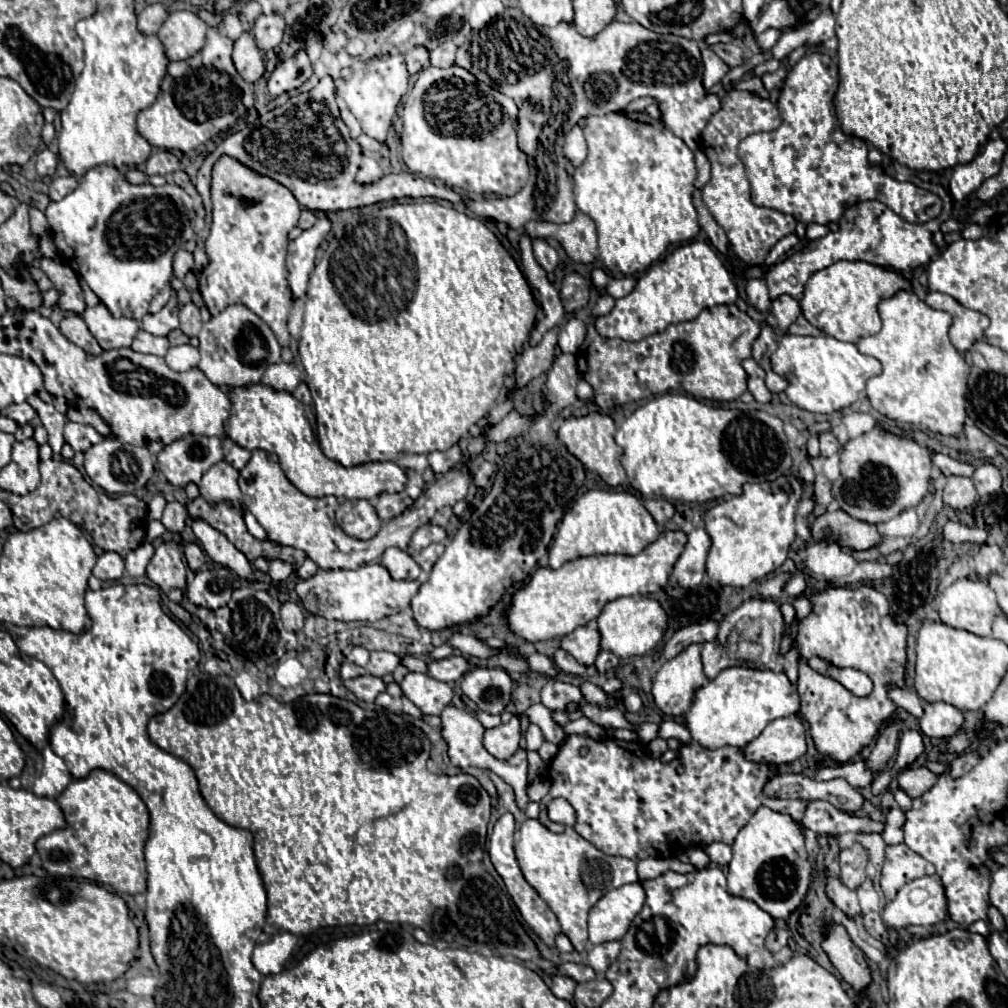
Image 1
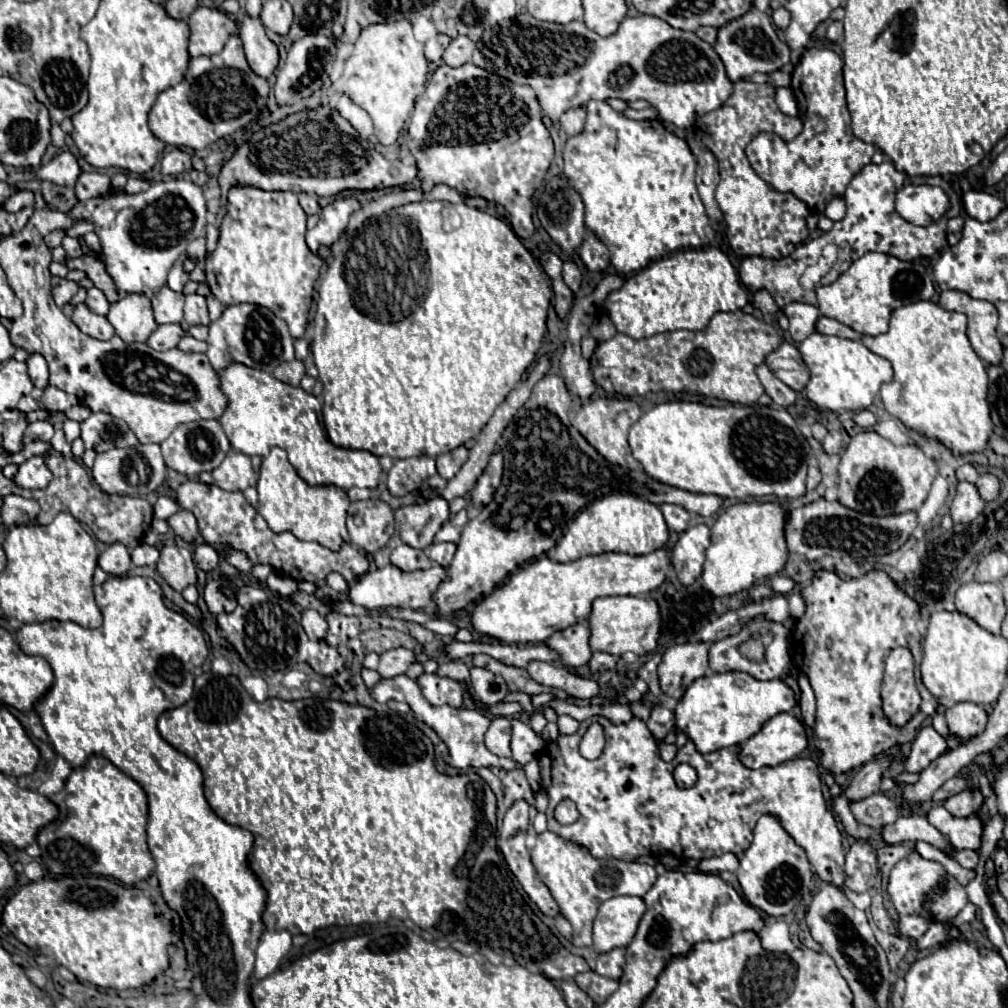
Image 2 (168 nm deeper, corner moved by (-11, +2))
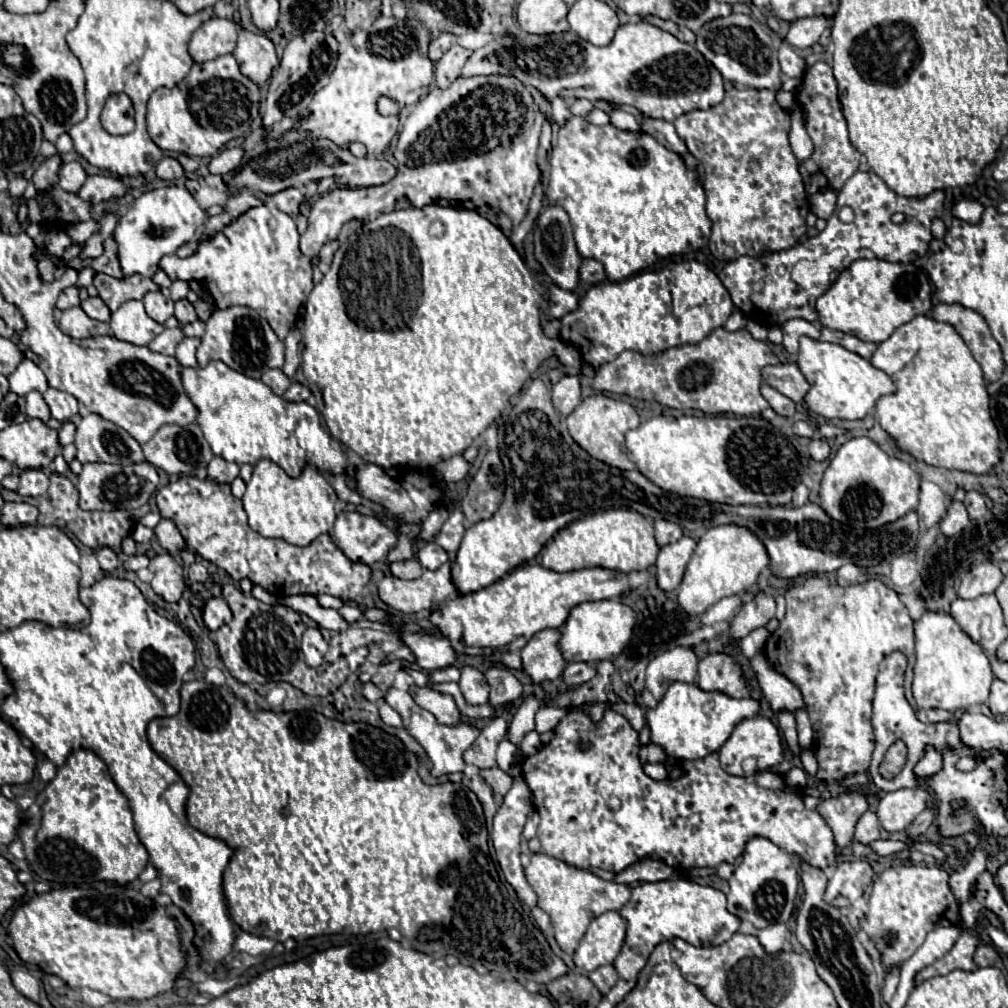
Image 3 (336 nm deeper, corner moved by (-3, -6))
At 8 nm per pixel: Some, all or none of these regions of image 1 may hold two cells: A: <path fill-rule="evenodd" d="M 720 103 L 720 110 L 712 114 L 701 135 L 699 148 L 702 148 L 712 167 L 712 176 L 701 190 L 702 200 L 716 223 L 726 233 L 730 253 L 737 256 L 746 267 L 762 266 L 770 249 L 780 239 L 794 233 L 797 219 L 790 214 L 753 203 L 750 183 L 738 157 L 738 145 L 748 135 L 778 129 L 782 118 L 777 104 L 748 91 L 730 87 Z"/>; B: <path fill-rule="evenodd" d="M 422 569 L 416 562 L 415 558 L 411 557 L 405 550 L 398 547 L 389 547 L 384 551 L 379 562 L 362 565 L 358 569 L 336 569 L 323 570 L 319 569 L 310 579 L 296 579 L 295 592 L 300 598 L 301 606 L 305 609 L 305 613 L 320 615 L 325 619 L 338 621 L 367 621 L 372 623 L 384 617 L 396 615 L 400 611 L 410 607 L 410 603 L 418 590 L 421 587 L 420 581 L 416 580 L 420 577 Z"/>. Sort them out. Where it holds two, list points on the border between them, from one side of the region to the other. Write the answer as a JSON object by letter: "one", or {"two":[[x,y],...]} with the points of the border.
{"A":"one","B":{"two":[[378,563],[393,578],[415,580]]}}

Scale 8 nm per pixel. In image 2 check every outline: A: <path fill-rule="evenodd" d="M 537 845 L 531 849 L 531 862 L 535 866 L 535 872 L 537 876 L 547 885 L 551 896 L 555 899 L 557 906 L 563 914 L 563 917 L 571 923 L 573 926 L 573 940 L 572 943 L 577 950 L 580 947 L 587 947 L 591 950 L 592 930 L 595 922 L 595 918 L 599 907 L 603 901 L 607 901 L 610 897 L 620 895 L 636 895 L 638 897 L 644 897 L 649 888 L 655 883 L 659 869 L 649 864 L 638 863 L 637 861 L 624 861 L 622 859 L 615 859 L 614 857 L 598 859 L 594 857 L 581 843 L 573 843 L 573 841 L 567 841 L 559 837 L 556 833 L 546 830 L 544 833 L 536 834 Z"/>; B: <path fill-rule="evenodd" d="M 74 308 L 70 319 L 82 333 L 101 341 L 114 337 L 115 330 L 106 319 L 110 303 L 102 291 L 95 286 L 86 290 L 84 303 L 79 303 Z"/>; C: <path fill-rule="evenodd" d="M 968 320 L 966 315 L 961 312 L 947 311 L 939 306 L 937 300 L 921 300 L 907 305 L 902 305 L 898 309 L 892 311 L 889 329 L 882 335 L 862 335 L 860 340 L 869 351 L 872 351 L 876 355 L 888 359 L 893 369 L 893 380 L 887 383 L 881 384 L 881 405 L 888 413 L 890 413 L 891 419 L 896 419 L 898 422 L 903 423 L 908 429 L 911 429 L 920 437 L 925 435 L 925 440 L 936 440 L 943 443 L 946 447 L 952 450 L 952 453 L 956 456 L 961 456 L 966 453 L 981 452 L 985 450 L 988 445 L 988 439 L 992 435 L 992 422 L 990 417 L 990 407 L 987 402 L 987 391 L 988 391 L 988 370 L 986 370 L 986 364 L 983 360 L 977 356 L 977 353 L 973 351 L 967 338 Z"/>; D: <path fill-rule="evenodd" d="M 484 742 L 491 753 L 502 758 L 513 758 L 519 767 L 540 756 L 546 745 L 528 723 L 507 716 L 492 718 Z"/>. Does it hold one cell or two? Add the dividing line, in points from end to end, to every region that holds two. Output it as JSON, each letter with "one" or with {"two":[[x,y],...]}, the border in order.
{"A":"one","B":{"two":[[84,301],[91,310],[105,316]]},"C":"one","D":{"two":[[510,718],[511,737],[509,739],[509,749],[512,757]]}}

